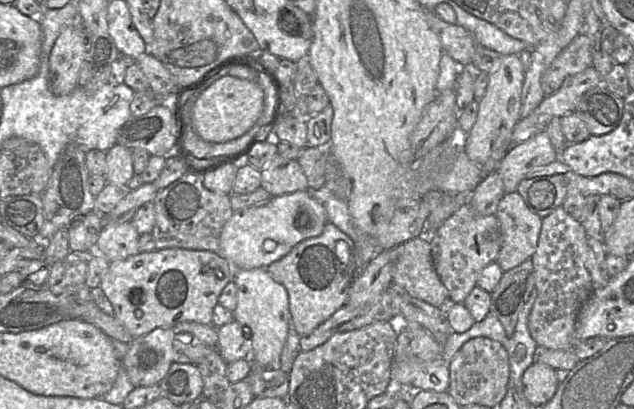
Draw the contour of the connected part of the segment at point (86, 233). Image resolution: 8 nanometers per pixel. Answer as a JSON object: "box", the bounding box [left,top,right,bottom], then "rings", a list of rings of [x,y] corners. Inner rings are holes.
{"box":[67,212,104,252],"rings":[[[98,212],[77,218],[67,228],[70,252],[94,251],[103,226],[104,217]]]}

